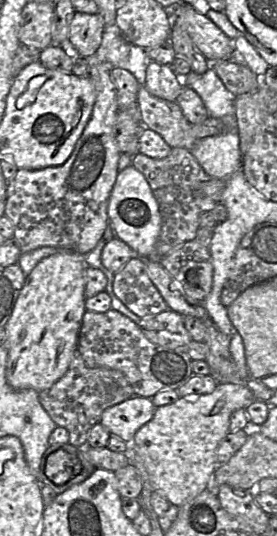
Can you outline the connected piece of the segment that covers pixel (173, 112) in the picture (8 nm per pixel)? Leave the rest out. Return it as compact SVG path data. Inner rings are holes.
M142 85L138 89L137 103L144 128L158 133L171 148L193 149L199 139L192 136L192 124L176 101L156 97Z

